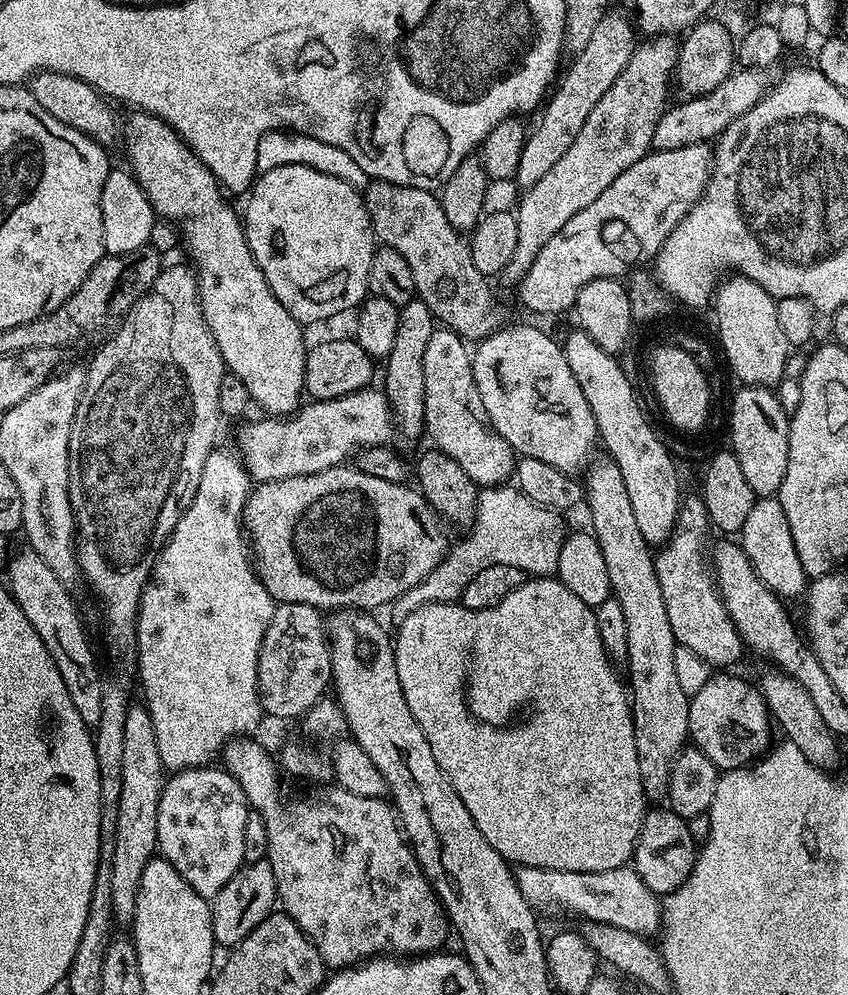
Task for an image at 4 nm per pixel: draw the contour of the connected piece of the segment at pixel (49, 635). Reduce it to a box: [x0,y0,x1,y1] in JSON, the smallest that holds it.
[6,547,106,726]

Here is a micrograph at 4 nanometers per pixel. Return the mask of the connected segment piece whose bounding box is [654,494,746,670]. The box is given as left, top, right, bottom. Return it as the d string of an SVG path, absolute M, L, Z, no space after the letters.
M685 495L680 502L676 531L655 553L656 573L658 586L662 586L662 602L666 602L666 614L670 618L670 630L674 630L677 645L690 650L713 669L728 670L731 664L739 662L746 649L709 571L710 560L706 555L710 548L708 532L710 521L703 495Z

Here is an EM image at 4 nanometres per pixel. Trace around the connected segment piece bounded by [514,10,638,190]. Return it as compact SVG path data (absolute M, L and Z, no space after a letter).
M615 10L604 13L602 22L598 22L594 34L590 34L590 42L586 42L585 48L571 57L572 65L569 66L568 73L559 77L551 93L552 98L550 96L547 99L539 113L540 125L533 132L531 129L530 135L525 139L522 158L518 158L518 170L514 177L515 183L521 184L521 189L532 188L534 182L538 182L538 178L542 178L542 174L546 174L546 170L550 170L550 166L554 166L554 162L558 162L558 158L562 158L562 154L570 150L570 142L578 138L578 130L582 130L586 118L590 118L590 110L594 110L602 94L606 94L606 90L614 86L614 78L618 78L626 62L630 62L637 43L638 32L629 13L628 16Z

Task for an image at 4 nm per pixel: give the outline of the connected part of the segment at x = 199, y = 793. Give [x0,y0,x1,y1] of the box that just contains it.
[156,766,250,898]

